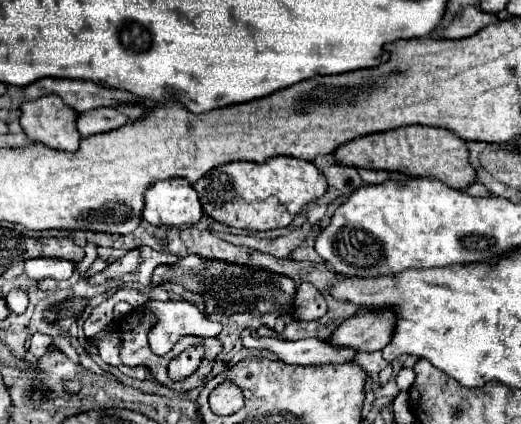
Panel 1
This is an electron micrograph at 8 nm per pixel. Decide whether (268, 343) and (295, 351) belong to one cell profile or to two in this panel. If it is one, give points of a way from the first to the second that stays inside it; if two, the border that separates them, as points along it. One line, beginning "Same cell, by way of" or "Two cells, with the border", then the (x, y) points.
Same cell, by way of (281, 348)

